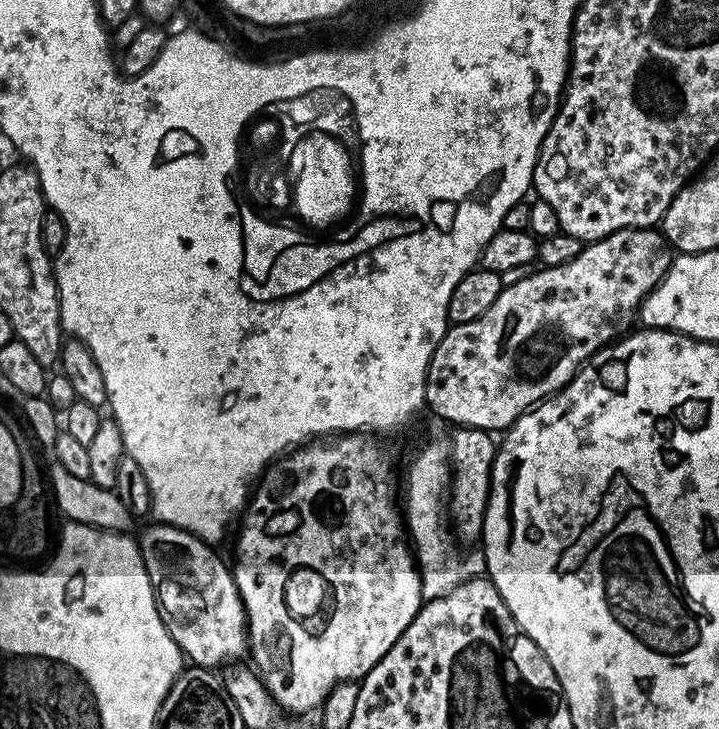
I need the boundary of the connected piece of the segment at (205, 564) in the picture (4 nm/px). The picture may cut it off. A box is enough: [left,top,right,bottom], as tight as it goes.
[138,522,249,670]

